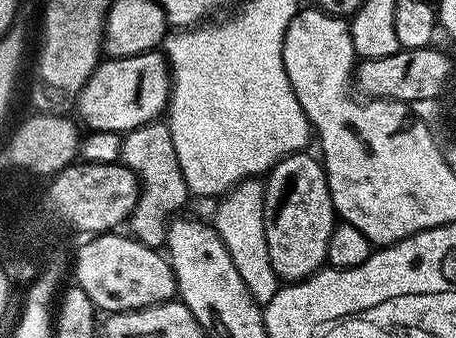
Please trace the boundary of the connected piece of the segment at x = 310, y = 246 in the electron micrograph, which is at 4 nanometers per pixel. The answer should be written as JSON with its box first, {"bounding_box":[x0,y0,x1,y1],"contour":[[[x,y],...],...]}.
{"bounding_box":[265,152,335,282],"contour":[[[295,152],[283,158],[268,173],[265,188],[267,254],[281,282],[306,280],[326,263],[327,242],[335,223],[325,169],[316,155]]]}

